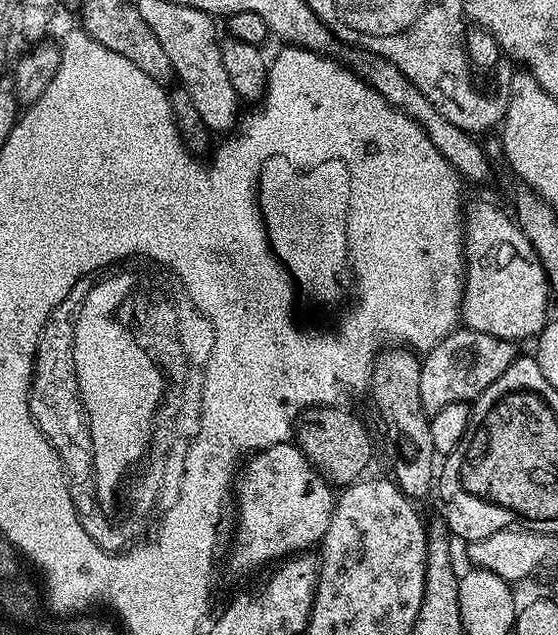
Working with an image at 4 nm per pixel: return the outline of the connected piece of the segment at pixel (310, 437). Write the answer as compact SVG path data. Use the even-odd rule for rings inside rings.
M319 405L318 408L308 409L298 421L293 437L294 443L307 455L308 462L315 465L319 475L335 486L355 483L371 464L371 432L366 422L342 408Z

